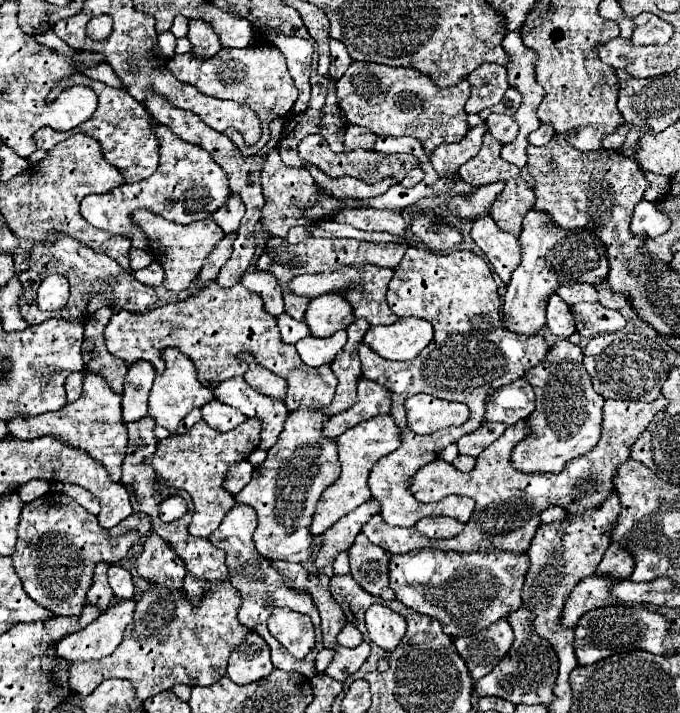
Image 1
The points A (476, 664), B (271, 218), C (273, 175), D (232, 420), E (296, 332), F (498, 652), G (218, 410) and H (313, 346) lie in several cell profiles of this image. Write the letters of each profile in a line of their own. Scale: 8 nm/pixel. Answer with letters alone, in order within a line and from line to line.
A F
B C
D G
E
H

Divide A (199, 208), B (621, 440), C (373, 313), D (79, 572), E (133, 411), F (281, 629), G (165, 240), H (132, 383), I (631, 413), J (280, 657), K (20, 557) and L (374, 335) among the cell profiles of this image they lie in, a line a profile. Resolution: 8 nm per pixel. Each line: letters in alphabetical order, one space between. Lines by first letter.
A
B I
C
D K
E H
F
G
J
L

